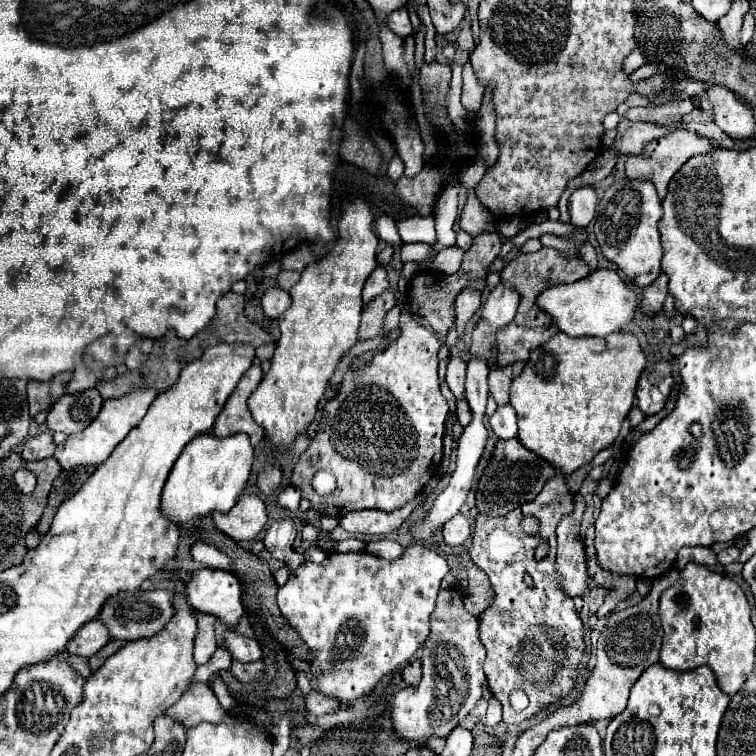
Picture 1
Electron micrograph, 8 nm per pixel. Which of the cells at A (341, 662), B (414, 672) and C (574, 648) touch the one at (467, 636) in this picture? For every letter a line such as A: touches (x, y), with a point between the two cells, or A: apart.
A: touches (430, 616)
B: touches (421, 675)
C: touches (484, 647)

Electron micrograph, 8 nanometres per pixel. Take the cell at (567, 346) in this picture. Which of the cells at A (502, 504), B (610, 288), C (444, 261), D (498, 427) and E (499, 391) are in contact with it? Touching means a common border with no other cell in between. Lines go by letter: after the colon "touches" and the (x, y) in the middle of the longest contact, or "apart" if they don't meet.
A: touches (537, 454)
B: touches (590, 335)
C: apart
D: touches (516, 418)
E: touches (513, 381)

